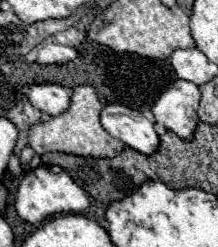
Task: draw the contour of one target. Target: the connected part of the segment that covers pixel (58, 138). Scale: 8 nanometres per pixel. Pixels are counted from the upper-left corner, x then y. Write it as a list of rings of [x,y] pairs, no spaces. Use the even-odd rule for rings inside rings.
[[[81,85],[73,89],[71,105],[65,113],[49,117],[47,121],[35,123],[29,131],[29,147],[37,155],[45,155],[49,151],[61,151],[71,155],[83,155],[83,157],[117,157],[123,151],[123,143],[115,137],[111,137],[99,123],[99,111],[101,103],[97,99],[97,93],[91,85]]]

